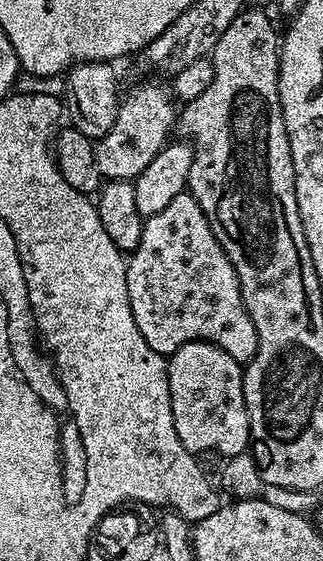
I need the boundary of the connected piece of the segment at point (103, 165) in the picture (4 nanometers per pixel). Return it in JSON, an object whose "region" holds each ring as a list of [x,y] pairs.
{"region":[[[145,82],[137,86],[129,95],[120,99],[118,115],[115,124],[100,141],[96,143],[95,164],[99,164],[102,179],[123,181],[132,180],[155,160],[158,152],[165,147],[174,133],[175,123],[179,117],[178,107],[175,105],[170,91],[163,85],[156,86],[153,82]]]}

